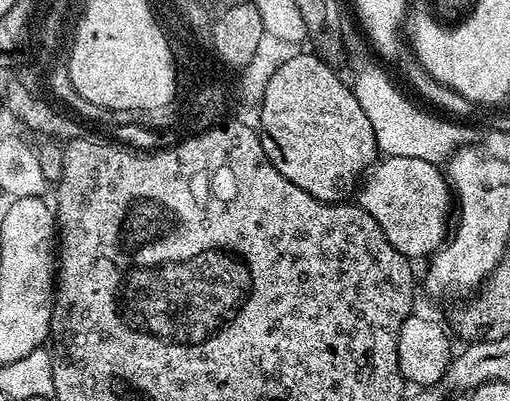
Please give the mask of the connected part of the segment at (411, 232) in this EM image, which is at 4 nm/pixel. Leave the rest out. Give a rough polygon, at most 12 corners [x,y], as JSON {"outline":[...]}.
{"outline":[[383,156],[357,203],[405,257],[448,239],[453,189],[425,158]]}

